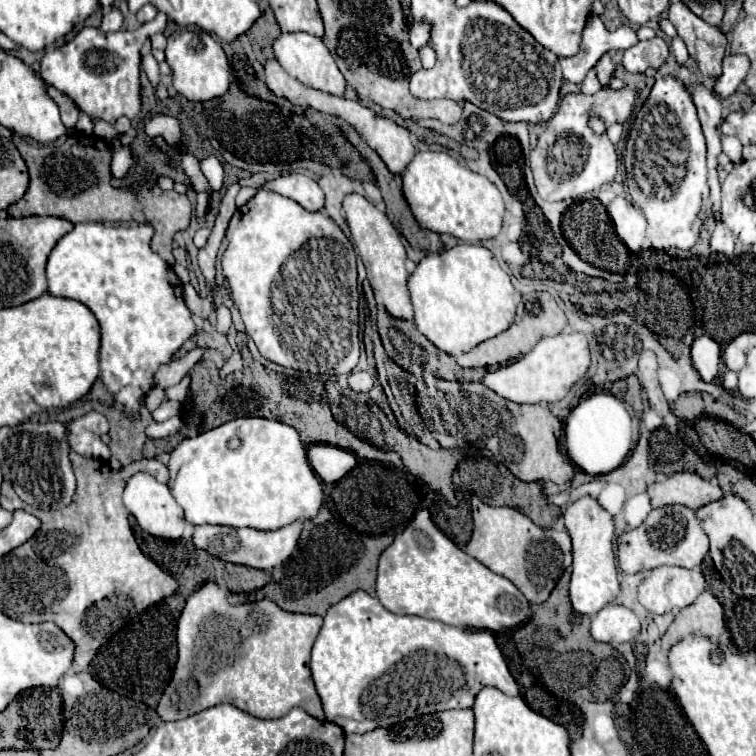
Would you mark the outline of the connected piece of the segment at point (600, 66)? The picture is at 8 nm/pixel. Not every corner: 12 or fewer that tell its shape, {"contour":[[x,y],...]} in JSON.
{"contour":[[603,54],[595,64],[601,84],[613,74],[611,56]]}

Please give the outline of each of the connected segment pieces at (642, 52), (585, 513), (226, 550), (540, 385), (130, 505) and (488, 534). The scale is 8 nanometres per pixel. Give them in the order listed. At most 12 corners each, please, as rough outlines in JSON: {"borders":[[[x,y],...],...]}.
{"borders":[[[655,36],[627,48],[623,66],[633,74],[661,68],[669,46]],[[567,506],[571,604],[593,616],[619,592],[613,516]],[[303,520],[279,530],[195,526],[193,544],[273,570],[295,550]],[[581,332],[541,338],[481,382],[511,402],[565,398],[589,368]],[[145,472],[123,490],[125,508],[151,536],[179,540],[183,508]],[[471,498],[467,554],[545,602],[565,572],[549,532]]]}

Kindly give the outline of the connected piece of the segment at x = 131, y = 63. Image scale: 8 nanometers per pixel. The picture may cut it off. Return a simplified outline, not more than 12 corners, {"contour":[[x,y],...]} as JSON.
{"contour":[[85,26],[45,52],[39,74],[81,112],[113,124],[141,108],[133,32]]}

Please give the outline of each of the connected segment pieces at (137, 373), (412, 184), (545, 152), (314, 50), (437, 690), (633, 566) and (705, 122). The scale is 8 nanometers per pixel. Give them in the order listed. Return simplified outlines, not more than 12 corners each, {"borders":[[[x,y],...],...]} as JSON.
{"borders":[[[75,224],[49,294],[101,326],[101,378],[137,418],[195,334],[151,224]],[[417,152],[403,178],[421,228],[495,238],[503,198],[445,152]],[[569,92],[529,155],[534,201],[630,200],[615,146],[593,132],[635,92]],[[283,32],[273,52],[289,76],[343,94],[345,78],[321,38]],[[327,610],[311,672],[355,734],[519,686],[489,630]],[[665,506],[617,538],[623,572],[695,568],[709,550],[693,510]],[[703,84],[693,94],[707,140],[707,165],[721,154],[721,100]]]}

